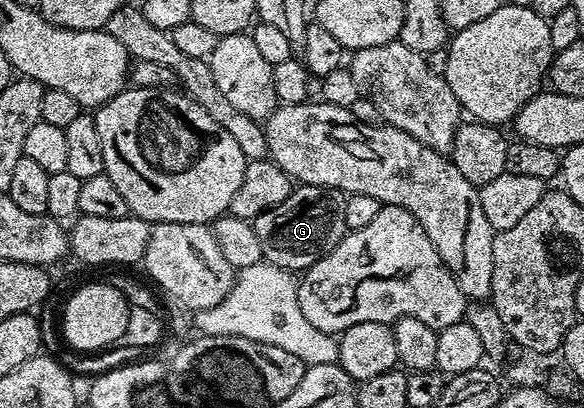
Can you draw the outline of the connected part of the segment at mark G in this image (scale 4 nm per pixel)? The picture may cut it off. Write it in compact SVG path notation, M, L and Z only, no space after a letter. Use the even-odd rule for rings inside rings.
M300 184L293 187L286 202L258 214L251 226L256 231L260 255L267 263L289 270L303 270L334 250L349 231L346 226L346 196L336 188Z

